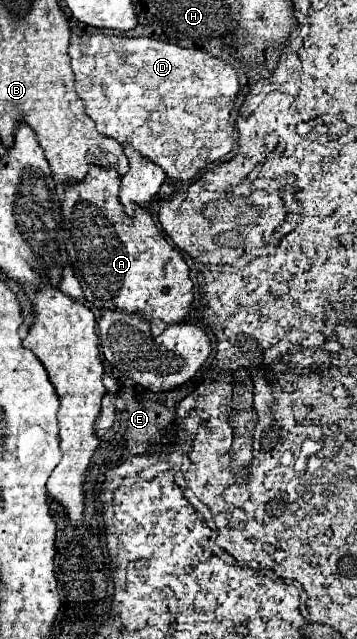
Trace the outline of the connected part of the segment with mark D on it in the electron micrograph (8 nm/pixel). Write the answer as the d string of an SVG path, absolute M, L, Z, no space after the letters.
M83 34L81 38L71 38L69 56L77 80L75 90L85 104L85 112L97 124L97 130L119 144L131 144L141 156L161 166L171 180L189 182L201 176L209 164L223 160L231 152L235 144L231 110L239 94L237 70L231 64L205 52L153 38L125 38L113 34Z

